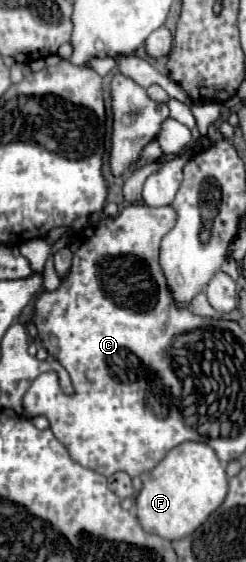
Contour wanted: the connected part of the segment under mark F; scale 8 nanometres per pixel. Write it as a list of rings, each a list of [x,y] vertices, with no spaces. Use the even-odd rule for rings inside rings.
[[[185,441],[181,445],[177,445],[175,449],[171,449],[167,453],[167,457],[149,473],[143,475],[143,489],[137,495],[137,517],[141,521],[141,527],[147,533],[159,535],[163,539],[175,541],[181,537],[187,537],[189,533],[193,533],[199,525],[203,525],[207,521],[207,517],[213,513],[213,509],[217,509],[217,505],[221,505],[221,501],[225,499],[227,493],[227,473],[223,463],[217,459],[215,451],[201,441]]]

